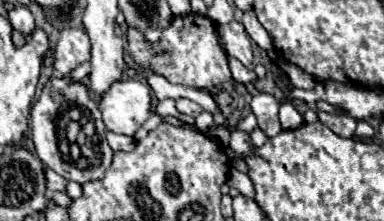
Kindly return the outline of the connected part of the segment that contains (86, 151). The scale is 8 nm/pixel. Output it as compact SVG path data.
M50 78L42 90L42 96L32 106L32 142L36 146L36 154L46 168L54 170L66 180L86 184L104 178L114 158L106 132L108 130L100 116L98 104L80 82L70 84L68 78Z

